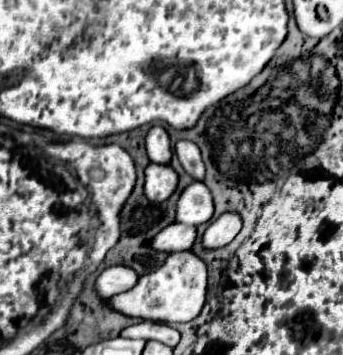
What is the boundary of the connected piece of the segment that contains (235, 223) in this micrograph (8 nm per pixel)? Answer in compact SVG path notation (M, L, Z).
M226 212L222 214L218 220L214 220L206 232L204 232L204 238L202 238L202 246L206 250L218 250L218 248L224 248L226 244L230 244L236 234L240 232L242 228L242 220L238 214L234 212Z

